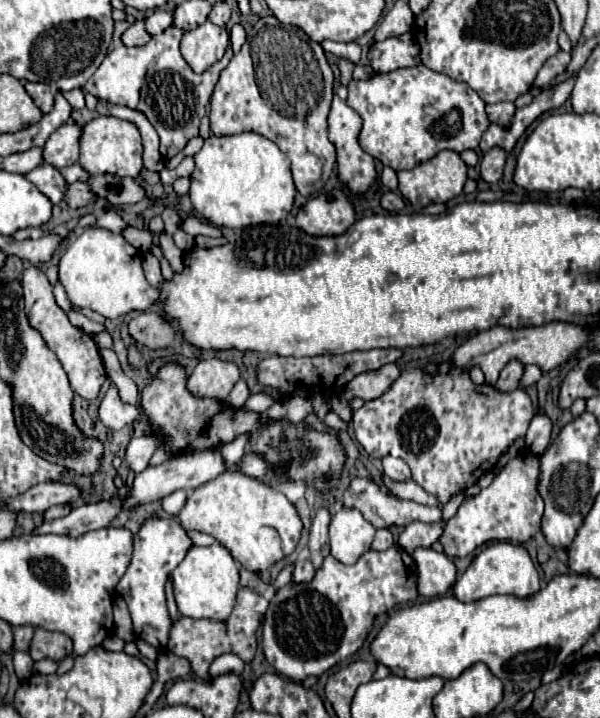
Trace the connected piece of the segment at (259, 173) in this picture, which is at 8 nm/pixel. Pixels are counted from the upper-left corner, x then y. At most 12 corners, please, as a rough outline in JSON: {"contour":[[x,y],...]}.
{"contour":[[260,134],[210,136],[190,200],[212,226],[278,224],[290,160]]}

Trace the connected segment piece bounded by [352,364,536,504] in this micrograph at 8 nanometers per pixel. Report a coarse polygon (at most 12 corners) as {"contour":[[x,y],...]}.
{"contour":[[406,370],[354,410],[372,458],[446,504],[534,412],[468,370]]}

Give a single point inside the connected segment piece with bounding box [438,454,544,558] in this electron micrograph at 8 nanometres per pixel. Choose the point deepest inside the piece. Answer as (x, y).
(510, 508)

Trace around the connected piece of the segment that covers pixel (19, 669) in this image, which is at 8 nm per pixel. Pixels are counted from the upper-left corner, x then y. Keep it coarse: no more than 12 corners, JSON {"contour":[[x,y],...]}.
{"contour":[[14,650],[14,670],[20,680],[32,674],[28,652]]}

